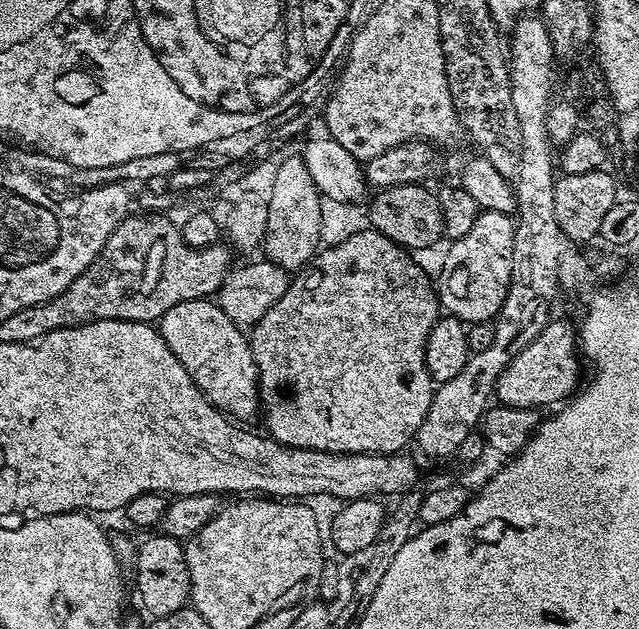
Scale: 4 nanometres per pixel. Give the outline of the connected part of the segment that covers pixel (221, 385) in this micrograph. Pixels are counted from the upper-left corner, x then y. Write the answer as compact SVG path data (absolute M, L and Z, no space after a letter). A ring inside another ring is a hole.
M210 297L194 298L193 300L185 300L181 304L173 304L173 308L169 308L169 312L165 312L157 323L157 329L160 336L165 340L165 344L173 352L173 356L177 356L177 360L185 368L185 372L189 372L189 376L195 381L195 386L205 395L218 410L222 410L224 414L235 420L243 420L239 418L251 418L260 413L261 403L259 400L259 384L257 381L257 371L255 368L255 357L251 351L251 343L248 335L237 324L233 324L233 320L229 320L229 316L225 316L225 312L219 306L218 301L212 300Z

